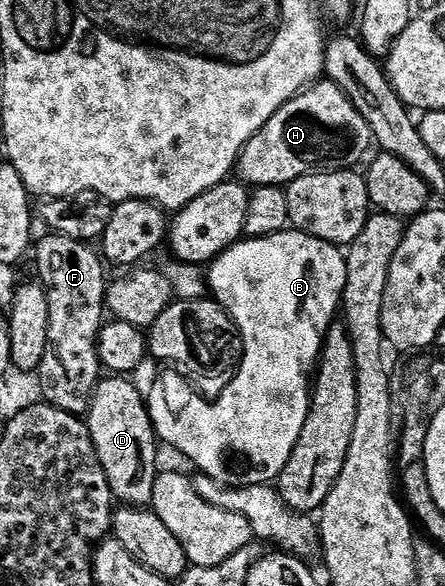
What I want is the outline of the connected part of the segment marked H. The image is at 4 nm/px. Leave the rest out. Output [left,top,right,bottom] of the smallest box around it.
[238,81,374,189]

